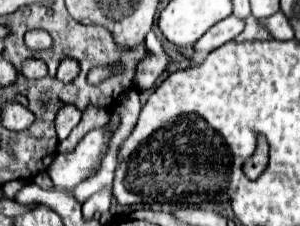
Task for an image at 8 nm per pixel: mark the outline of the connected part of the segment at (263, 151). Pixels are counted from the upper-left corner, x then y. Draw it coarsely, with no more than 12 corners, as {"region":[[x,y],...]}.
{"region":[[259,136],[255,154],[245,162],[245,176],[257,180],[269,164],[269,148]]}

